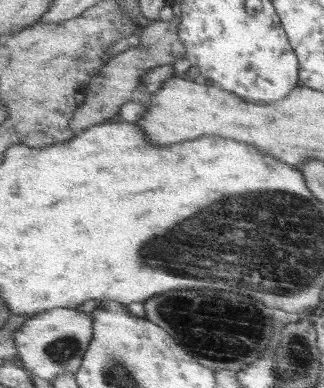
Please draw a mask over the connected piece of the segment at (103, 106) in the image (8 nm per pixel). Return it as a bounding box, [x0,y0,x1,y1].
[71,16,185,132]

